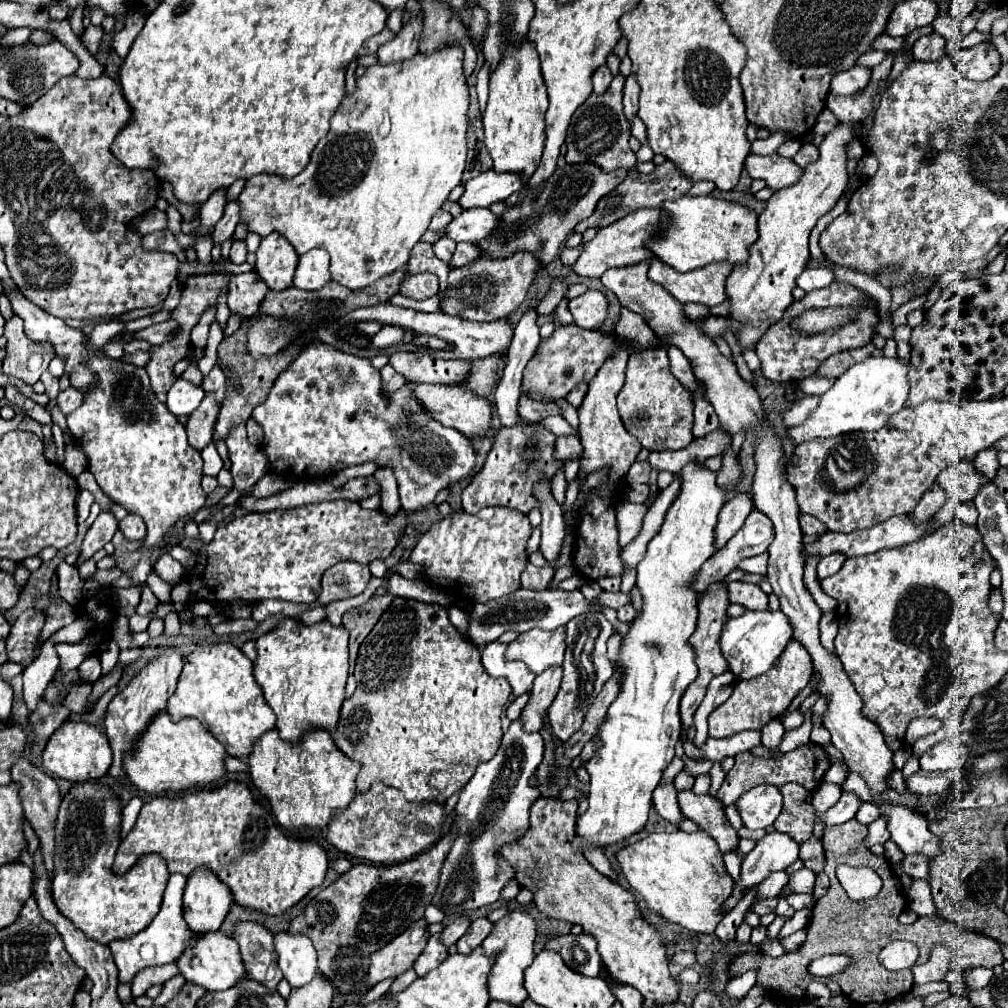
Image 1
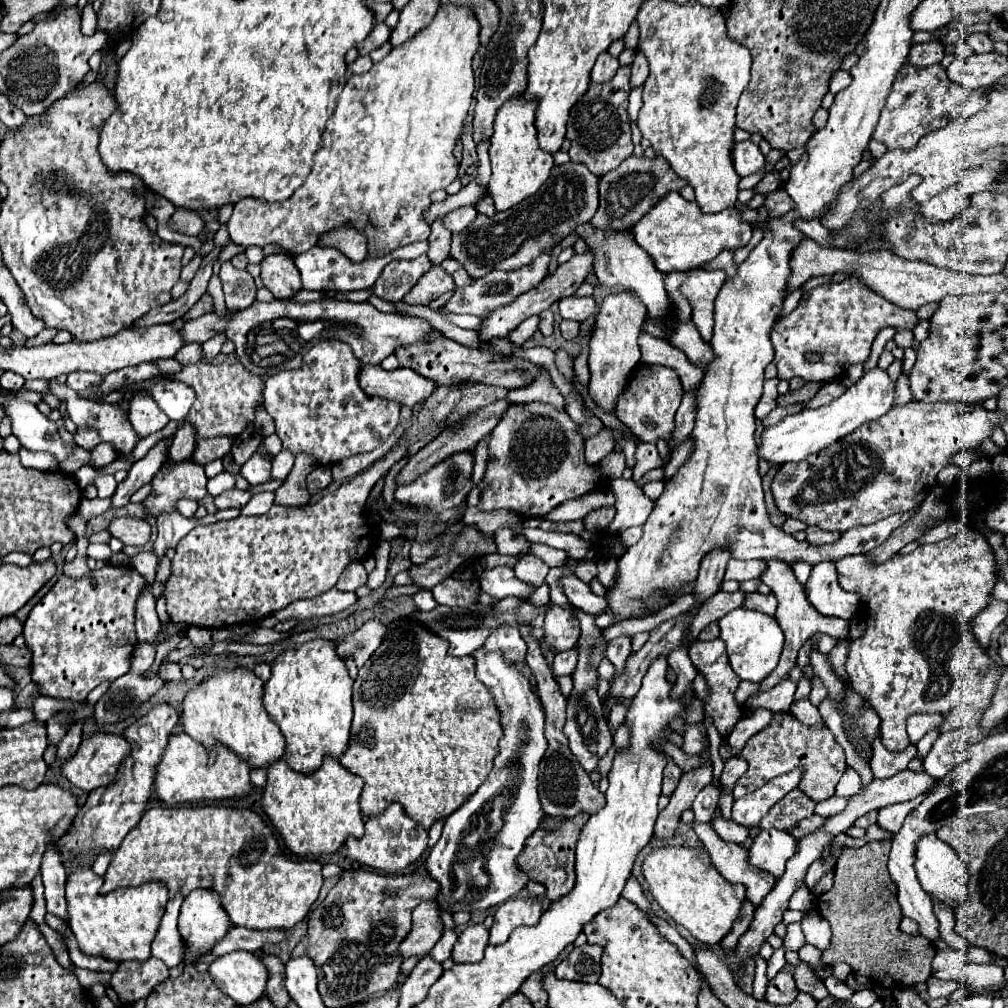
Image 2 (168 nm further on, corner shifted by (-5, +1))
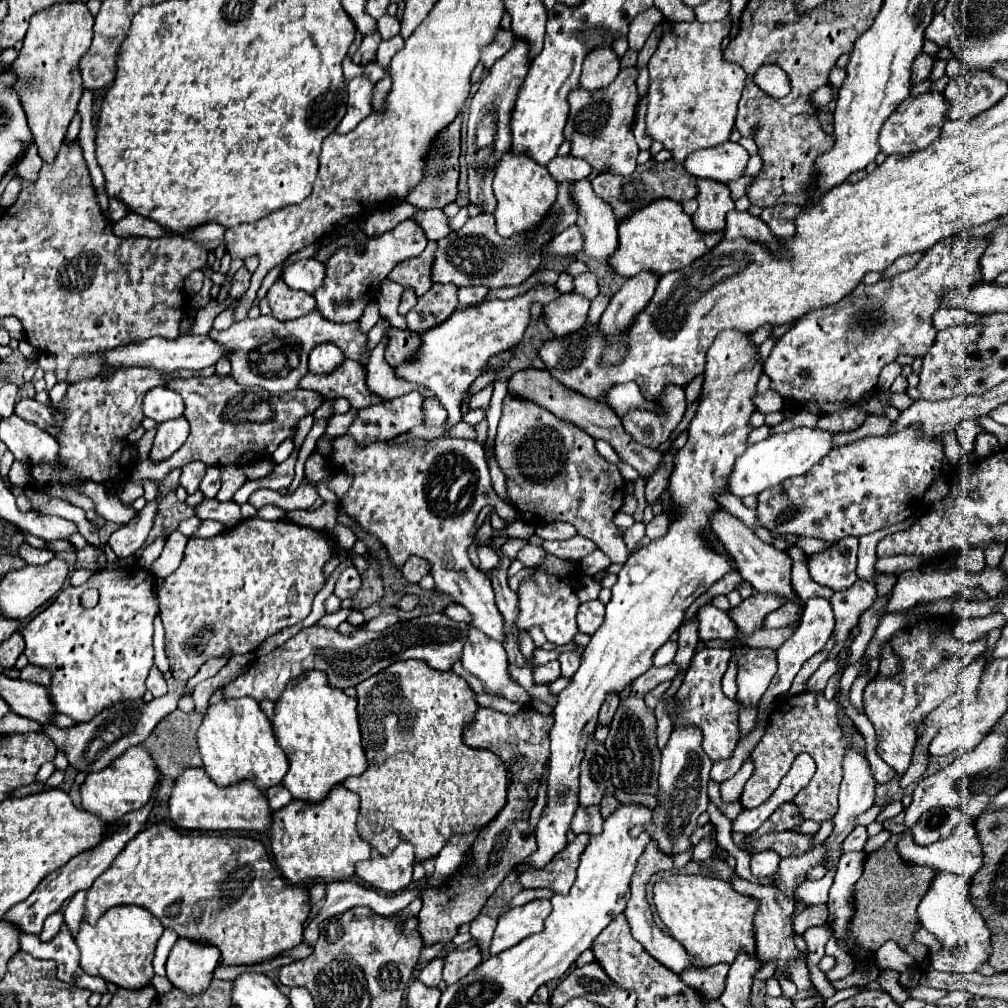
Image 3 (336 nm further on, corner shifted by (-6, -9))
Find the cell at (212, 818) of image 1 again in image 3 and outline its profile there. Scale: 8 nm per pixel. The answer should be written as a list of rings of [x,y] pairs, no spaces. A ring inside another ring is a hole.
[[[151,825],[147,829],[143,829],[139,835],[135,835],[131,839],[131,843],[127,843],[127,847],[115,857],[115,861],[111,863],[111,867],[99,875],[95,879],[95,883],[91,885],[91,889],[87,891],[87,897],[85,897],[85,921],[95,925],[97,919],[109,911],[111,907],[117,907],[117,905],[139,905],[147,911],[151,911],[165,929],[171,929],[175,931],[179,937],[185,937],[189,941],[195,941],[199,945],[213,945],[219,949],[221,953],[221,965],[229,967],[229,965],[255,965],[255,963],[263,963],[263,961],[269,961],[281,953],[287,953],[291,951],[293,947],[297,947],[301,941],[303,941],[303,923],[309,915],[309,909],[311,905],[307,903],[309,901],[309,893],[305,887],[295,887],[295,885],[289,885],[281,875],[279,871],[275,869],[275,865],[269,861],[267,857],[267,851],[265,847],[255,841],[255,839],[249,839],[249,837],[237,837],[237,835],[223,835],[223,833],[211,833],[211,835],[203,835],[203,833],[187,833],[187,831],[179,831],[179,829],[173,829],[169,825]]]

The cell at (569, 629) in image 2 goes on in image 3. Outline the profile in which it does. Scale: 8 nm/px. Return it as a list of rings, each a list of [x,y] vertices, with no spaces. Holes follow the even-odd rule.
[[[545,555],[541,565],[529,569],[529,575],[523,579],[523,583],[517,589],[517,597],[519,597],[517,627],[519,629],[539,627],[545,633],[547,641],[555,645],[567,645],[579,631],[575,623],[575,615],[581,605],[577,597],[579,579],[581,573],[573,561],[559,559],[555,555]]]

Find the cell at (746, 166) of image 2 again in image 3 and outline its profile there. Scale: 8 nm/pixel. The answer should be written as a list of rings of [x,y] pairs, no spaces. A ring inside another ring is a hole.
[[[727,141],[717,147],[693,151],[683,165],[693,177],[727,183],[743,175],[747,159],[749,153],[739,143]]]

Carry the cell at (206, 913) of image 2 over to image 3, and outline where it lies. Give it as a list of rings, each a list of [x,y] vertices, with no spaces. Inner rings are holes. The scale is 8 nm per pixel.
[[[179,939],[165,965],[167,979],[185,995],[199,995],[211,983],[217,963],[219,951],[215,947],[195,947],[195,943]]]

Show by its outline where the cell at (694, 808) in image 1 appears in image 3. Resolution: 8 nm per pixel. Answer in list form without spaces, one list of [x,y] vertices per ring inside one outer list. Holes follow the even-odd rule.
[[[741,877],[731,879],[731,887],[747,897],[759,899],[759,911],[755,915],[755,939],[757,939],[757,959],[765,963],[775,963],[775,977],[791,977],[789,959],[799,957],[799,949],[795,947],[795,931],[791,925],[791,915],[795,911],[795,903],[773,885],[755,885]]]

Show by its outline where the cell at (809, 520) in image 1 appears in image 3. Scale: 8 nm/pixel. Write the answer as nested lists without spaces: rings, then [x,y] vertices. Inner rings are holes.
[[[845,537],[831,551],[811,555],[809,573],[815,583],[833,591],[845,591],[857,581],[857,537]]]

